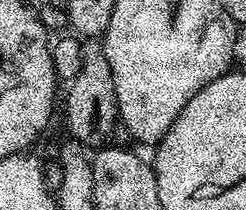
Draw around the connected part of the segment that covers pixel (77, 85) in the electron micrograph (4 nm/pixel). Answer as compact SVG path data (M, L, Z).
M89 39L82 44L83 67L79 67L79 75L68 82L69 94L65 97L65 125L69 128L68 136L84 147L101 147L110 140L112 129L119 120L117 116L117 96L115 95L115 79L111 71L111 63L107 63L104 44L97 39Z

